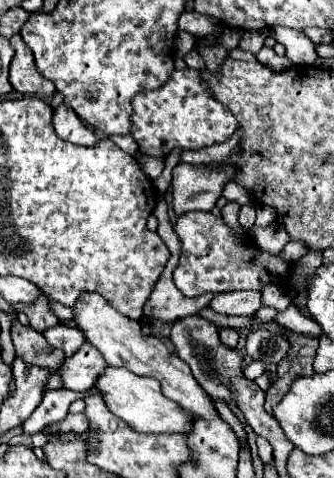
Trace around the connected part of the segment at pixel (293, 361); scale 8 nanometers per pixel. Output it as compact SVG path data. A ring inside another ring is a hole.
M284 331L284 335L290 341L290 351L288 351L288 357L282 359L282 363L278 363L276 381L270 385L270 391L266 393L264 409L268 413L290 391L290 385L292 385L294 379L312 377L314 375L312 361L314 361L316 349L318 349L318 339L306 337L306 335L298 335L298 333L292 333L292 331Z

